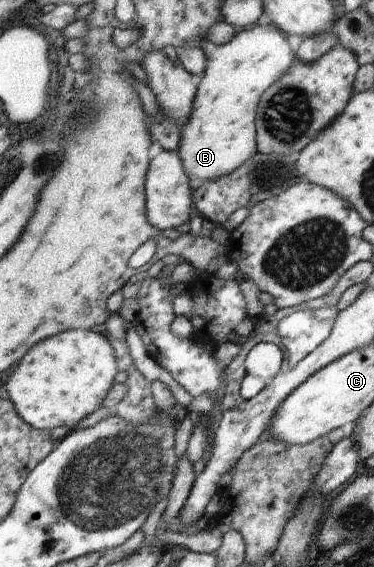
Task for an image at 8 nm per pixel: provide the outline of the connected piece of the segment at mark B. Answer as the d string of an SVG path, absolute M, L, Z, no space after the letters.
M271 23L266 27L255 24L250 30L238 32L224 44L216 45L205 40L199 48L206 57L205 69L198 77L186 122L179 129L179 145L172 149L180 159L184 174L193 185L231 173L247 163L256 152L254 115L260 95L280 79L295 58L284 33Z

